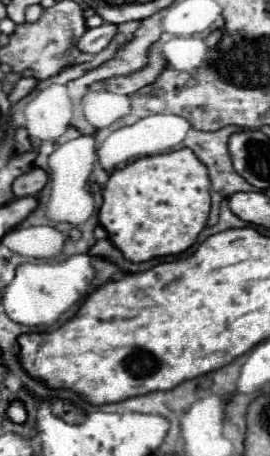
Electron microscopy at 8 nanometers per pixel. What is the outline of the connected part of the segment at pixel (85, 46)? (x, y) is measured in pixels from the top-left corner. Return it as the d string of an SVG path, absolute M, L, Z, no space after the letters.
M103 23L95 29L87 29L87 33L77 41L77 47L83 53L99 53L111 43L111 39L115 35L117 35L117 25L115 23Z

